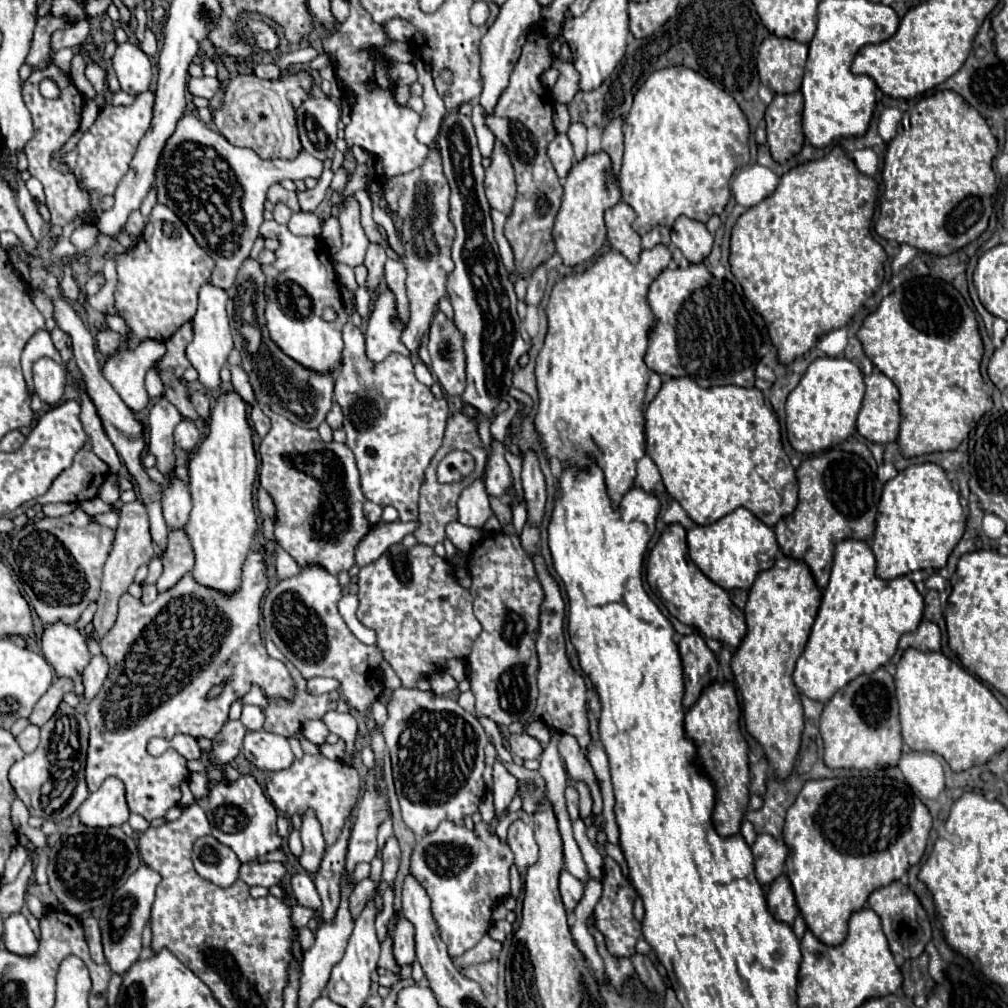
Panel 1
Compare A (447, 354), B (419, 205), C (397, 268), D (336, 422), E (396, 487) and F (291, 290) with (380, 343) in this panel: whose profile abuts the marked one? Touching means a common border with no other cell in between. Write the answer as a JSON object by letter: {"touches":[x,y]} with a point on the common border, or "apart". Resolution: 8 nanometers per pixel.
{"A":"apart","B":{"touches":[404,343]},"C":{"touches":[395,300]},"D":"apart","E":{"touches":[383,359]},"F":"apart"}

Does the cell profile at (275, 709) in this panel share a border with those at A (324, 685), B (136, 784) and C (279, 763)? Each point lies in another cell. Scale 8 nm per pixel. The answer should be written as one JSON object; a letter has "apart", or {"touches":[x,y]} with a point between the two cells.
{"A":{"touches":[321,693]},"B":{"touches":[294,694]},"C":{"touches":[275,733]}}

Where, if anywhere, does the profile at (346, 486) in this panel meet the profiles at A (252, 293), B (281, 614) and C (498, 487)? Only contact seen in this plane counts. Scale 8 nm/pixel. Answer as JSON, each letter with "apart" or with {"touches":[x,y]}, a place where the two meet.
{"A":{"touches":[287,417]},"B":{"touches":[321,568]},"C":"apart"}

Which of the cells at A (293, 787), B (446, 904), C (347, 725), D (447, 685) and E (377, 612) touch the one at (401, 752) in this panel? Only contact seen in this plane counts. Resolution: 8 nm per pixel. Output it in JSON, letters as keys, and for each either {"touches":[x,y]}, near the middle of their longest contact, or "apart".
{"A":"apart","B":{"touches":[438,825]},"C":"apart","D":{"touches":[440,694]},"E":{"touches":[408,686]}}

